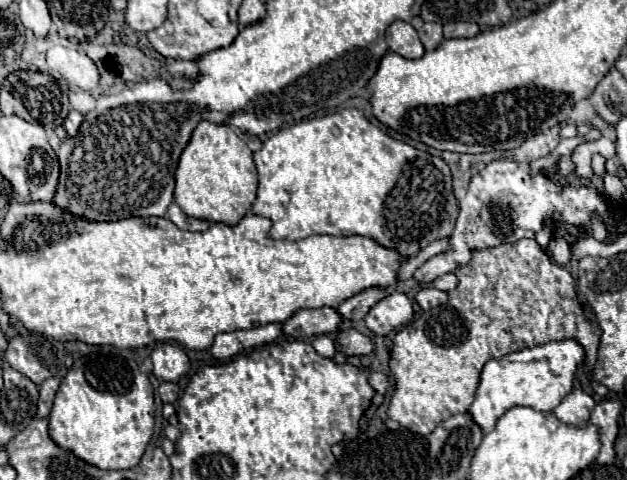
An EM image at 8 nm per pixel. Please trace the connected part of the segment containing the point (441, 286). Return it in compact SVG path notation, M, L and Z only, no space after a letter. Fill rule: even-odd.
M444 274L444 276L436 278L432 282L432 286L438 288L438 290L444 290L444 292L450 292L450 290L454 290L458 286L458 278L454 274Z

